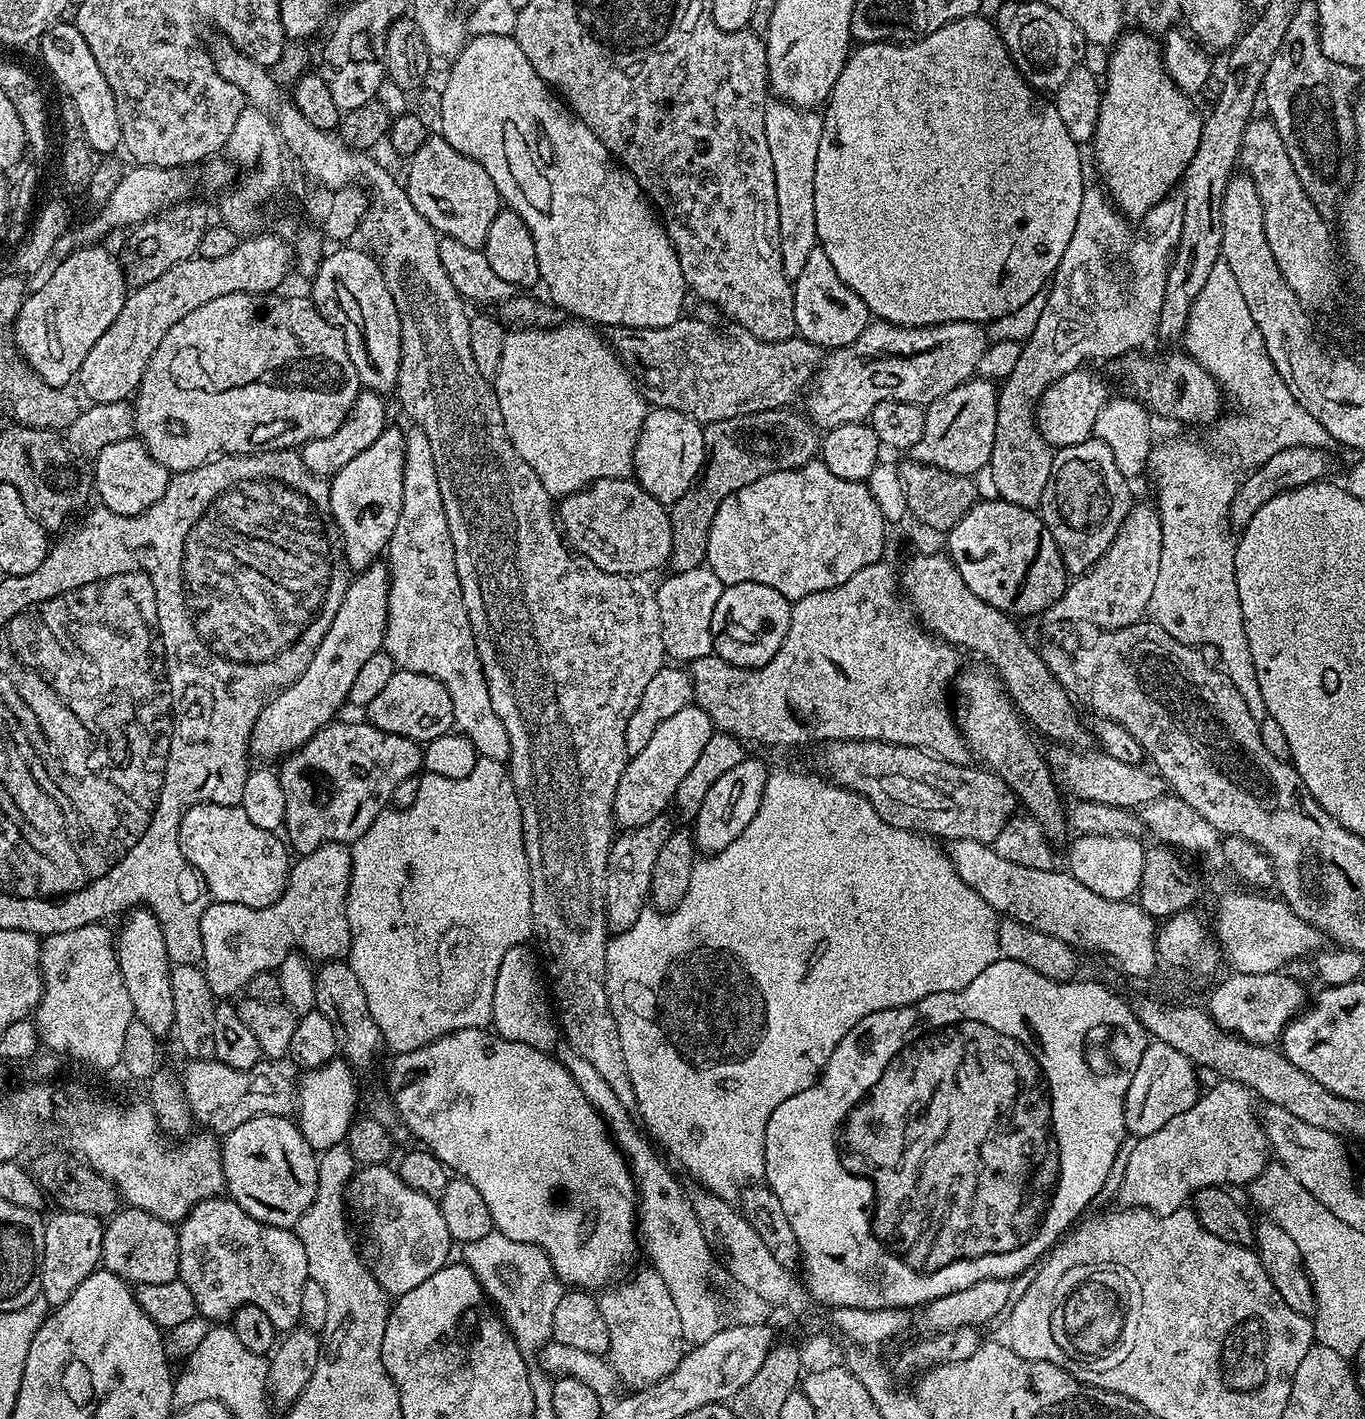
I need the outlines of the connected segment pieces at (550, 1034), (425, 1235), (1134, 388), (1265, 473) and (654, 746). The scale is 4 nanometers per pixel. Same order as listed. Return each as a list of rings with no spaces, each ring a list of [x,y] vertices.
[[[522,943],[506,950],[506,958],[502,958],[498,966],[491,1027],[503,1040],[522,1042],[526,1046],[534,1046],[534,1050],[551,1053],[557,1047],[558,1021],[550,1003],[550,988],[542,971],[541,957],[528,947],[527,943]]]
[[[370,1164],[361,1167],[348,1183],[346,1201],[351,1219],[353,1221],[356,1219],[356,1224],[360,1227],[360,1238],[358,1236],[360,1257],[389,1297],[398,1298],[414,1290],[414,1286],[426,1282],[430,1274],[434,1274],[449,1263],[448,1251],[454,1248],[454,1244],[446,1230],[446,1218],[442,1218],[439,1203],[418,1190],[410,1190],[410,1186],[402,1182],[395,1167],[388,1164]]]
[[[1180,350],[1161,360],[1156,356],[1140,355],[1144,354],[1125,355],[1119,361],[1120,372],[1128,383],[1127,391],[1156,416],[1181,420],[1184,424],[1208,424],[1219,414],[1222,389],[1194,357]]]
[[[1296,446],[1278,450],[1278,454],[1266,458],[1264,464],[1253,467],[1249,471],[1253,472],[1245,480],[1243,477],[1237,483],[1234,502],[1230,506],[1228,523],[1232,525],[1233,529],[1243,530],[1250,522],[1250,518],[1254,518],[1254,514],[1258,514],[1258,510],[1262,510],[1262,506],[1266,506],[1266,502],[1270,502],[1270,498],[1307,484],[1323,481],[1327,477],[1324,475],[1332,468],[1332,460],[1328,455],[1329,453],[1323,448]]]
[[[695,702],[678,710],[678,714],[673,714],[671,718],[666,718],[666,722],[654,730],[649,744],[631,757],[622,770],[618,790],[614,792],[613,821],[621,829],[627,830],[646,826],[654,818],[665,815],[675,801],[682,778],[686,778],[694,762],[698,762],[702,750],[706,750],[706,742],[710,742],[713,731],[706,710],[699,708]]]

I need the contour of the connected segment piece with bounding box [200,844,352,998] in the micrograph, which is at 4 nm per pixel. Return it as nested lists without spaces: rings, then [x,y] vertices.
[[[323,844],[318,846],[318,850],[314,850],[308,856],[299,857],[294,864],[294,874],[289,875],[288,884],[284,887],[284,892],[278,898],[278,902],[274,902],[265,908],[251,908],[250,906],[242,906],[234,902],[212,902],[209,903],[208,909],[202,914],[200,921],[202,922],[202,954],[204,959],[202,967],[206,974],[206,982],[210,982],[210,990],[217,998],[232,998],[236,991],[247,989],[250,978],[254,978],[254,974],[262,974],[263,972],[271,972],[279,969],[280,964],[290,953],[299,951],[303,953],[309,961],[323,962],[326,960],[344,960],[348,951],[352,948],[352,935],[350,934],[350,918],[346,918],[346,902],[348,901],[348,891],[350,890],[350,882],[352,881],[352,854],[347,844]]]

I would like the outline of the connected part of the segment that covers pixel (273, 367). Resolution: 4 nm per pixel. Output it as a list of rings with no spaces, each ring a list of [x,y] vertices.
[[[250,292],[222,294],[222,298],[213,298],[211,302],[198,306],[198,310],[190,310],[190,314],[174,322],[174,326],[166,330],[166,338],[158,342],[158,350],[154,350],[142,374],[142,382],[134,393],[135,435],[150,450],[150,454],[158,462],[162,462],[162,466],[168,468],[169,473],[194,470],[221,454],[250,456],[254,452],[273,452],[276,448],[296,450],[311,440],[326,438],[326,434],[334,434],[334,430],[338,430],[338,426],[342,426],[342,422],[352,413],[354,402],[360,397],[362,385],[358,378],[358,370],[354,370],[354,362],[350,362],[344,333],[317,310],[311,299],[280,295]]]

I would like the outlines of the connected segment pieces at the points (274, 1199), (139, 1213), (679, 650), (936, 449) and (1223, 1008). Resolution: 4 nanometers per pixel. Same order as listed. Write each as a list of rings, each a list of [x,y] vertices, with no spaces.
[[[259,1116],[250,1118],[250,1122],[242,1122],[238,1130],[223,1137],[222,1159],[227,1195],[238,1206],[242,1206],[242,1210],[246,1210],[250,1218],[258,1222],[275,1228],[292,1228],[315,1200],[315,1192],[318,1190],[318,1156],[289,1117]]]
[[[121,1207],[104,1226],[103,1267],[133,1285],[170,1282],[180,1275],[178,1266],[179,1237],[177,1225],[166,1222],[162,1218],[154,1218],[154,1214],[146,1214],[146,1210]]]
[[[707,566],[685,572],[672,572],[661,584],[655,585],[658,618],[662,626],[662,646],[669,661],[691,662],[713,655],[714,606],[718,606],[718,598],[722,598],[725,587],[718,574],[714,574]]]
[[[973,378],[962,386],[942,394],[924,408],[922,438],[914,442],[911,459],[932,464],[950,474],[975,477],[983,473],[994,448],[994,426],[998,422],[997,385],[983,378]]]
[[[1283,971],[1270,974],[1232,972],[1212,992],[1206,1011],[1222,1031],[1252,1044],[1275,1045],[1284,1035],[1284,1028],[1305,1007],[1305,985]]]

